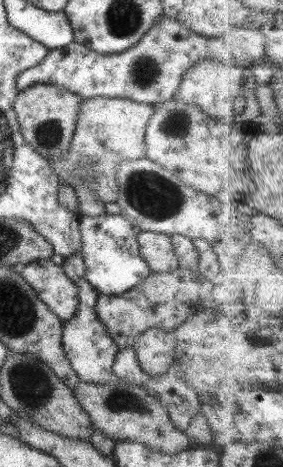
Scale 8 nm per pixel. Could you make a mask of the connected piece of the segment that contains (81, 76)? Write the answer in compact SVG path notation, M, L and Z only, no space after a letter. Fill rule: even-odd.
M161 16L161 18L157 18L157 23L151 28L150 31L147 31L144 35L143 38L135 44L135 46L132 46L131 48L128 48L127 50L124 50L122 53L117 53L117 54L101 54L101 53L96 53L94 50L91 50L87 46L83 46L83 43L78 43L78 42L70 42L67 46L64 47L59 47L56 49L49 49L47 56L40 62L39 65L37 66L32 66L30 69L21 71L18 74L18 77L16 78L16 87L22 91L24 88L33 86L33 85L38 85L39 83L41 84L46 84L46 85L55 85L63 88L70 90L73 92L73 94L78 94L83 100L88 99L88 98L95 98L97 96L99 97L107 97L107 98L122 98L122 99L129 99L135 102L140 102L140 103L147 103L147 104L152 104L155 105L157 103L163 103L167 102L168 100L173 99L176 96L176 92L178 91L178 88L181 86L181 77L183 76L183 72L185 71L186 68L191 67L193 63L199 62L201 59L207 59L207 58L214 58L215 62L221 62L221 63L236 63L240 64L243 67L254 67L257 62L261 64L261 62L264 62L267 54L267 36L265 34L260 34L260 33L255 33L255 30L253 29L239 29L236 31L235 34L233 34L233 31L229 30L227 31L227 34L222 34L220 37L203 37L200 36L200 34L195 34L191 33L190 30L187 30L186 27L181 26L181 24L177 23L175 20L171 20L167 18L167 16Z

